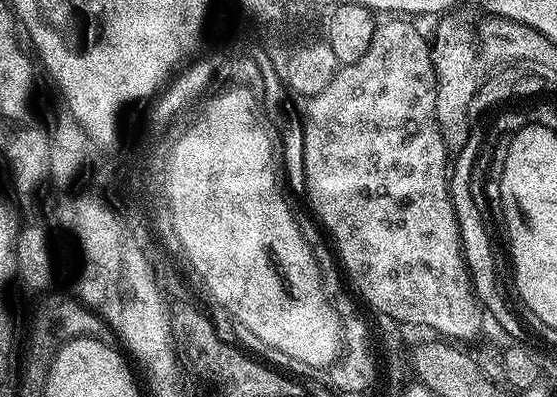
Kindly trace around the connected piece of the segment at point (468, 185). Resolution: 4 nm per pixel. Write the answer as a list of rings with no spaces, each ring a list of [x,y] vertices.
[[[473,130],[469,132],[467,141],[457,152],[456,163],[450,171],[449,193],[452,201],[453,211],[456,213],[457,227],[460,229],[461,249],[465,254],[466,267],[470,270],[473,281],[474,294],[478,302],[482,304],[483,310],[506,331],[516,331],[520,327],[515,315],[504,305],[504,299],[498,291],[498,271],[496,269],[496,257],[492,247],[492,241],[486,227],[486,217],[474,195],[474,179],[472,173],[478,155],[482,149],[483,135]]]

